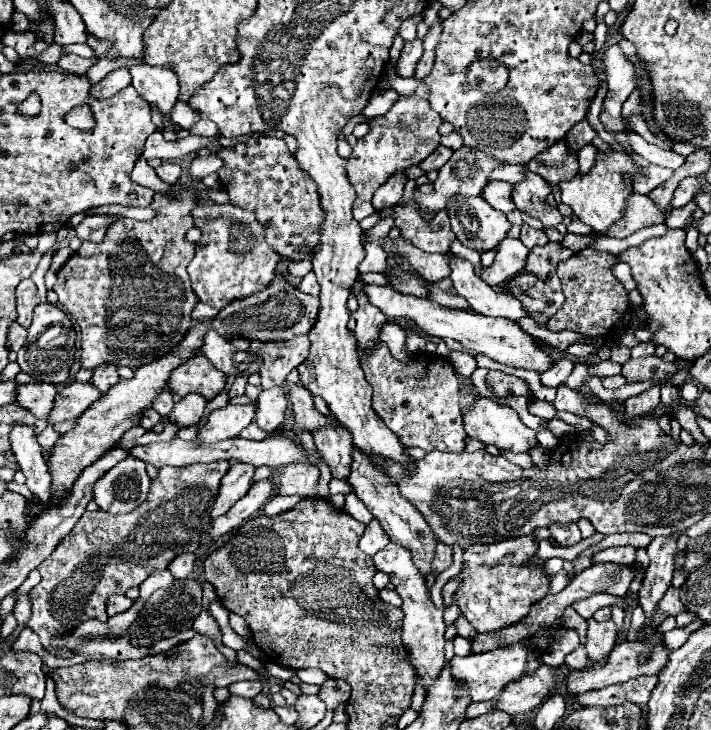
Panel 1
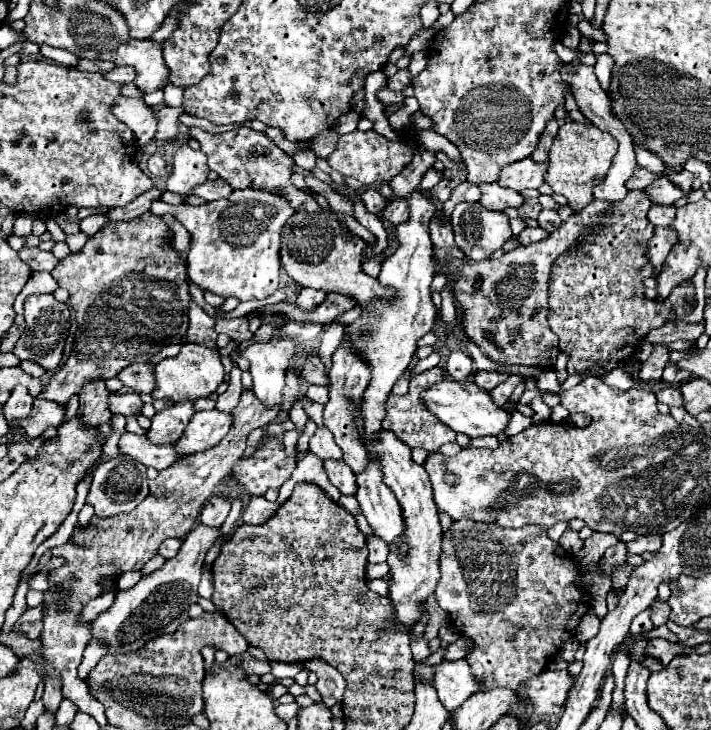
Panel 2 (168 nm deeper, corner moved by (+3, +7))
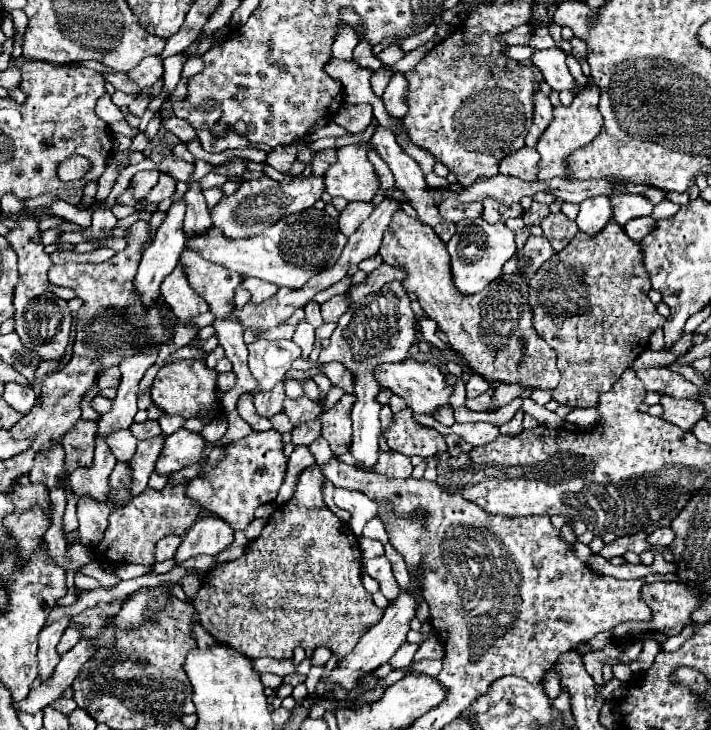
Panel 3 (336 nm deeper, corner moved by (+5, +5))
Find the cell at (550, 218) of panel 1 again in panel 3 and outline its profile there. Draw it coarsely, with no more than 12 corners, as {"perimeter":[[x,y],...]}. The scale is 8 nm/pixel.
{"perimeter":[[522,147],[502,159],[500,173],[536,181],[540,155]]}

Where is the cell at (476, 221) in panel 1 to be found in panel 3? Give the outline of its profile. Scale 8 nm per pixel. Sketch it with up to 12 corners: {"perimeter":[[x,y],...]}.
{"perimeter":[[482,217],[446,245],[458,291],[482,291],[514,255],[514,233]]}

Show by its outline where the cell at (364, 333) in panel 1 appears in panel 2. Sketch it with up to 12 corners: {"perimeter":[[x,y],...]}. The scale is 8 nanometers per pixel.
{"perimeter":[[342,341],[324,425],[354,473],[368,463],[354,425],[370,367]]}

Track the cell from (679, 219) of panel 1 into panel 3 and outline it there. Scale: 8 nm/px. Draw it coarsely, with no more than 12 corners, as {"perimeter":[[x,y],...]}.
{"perimeter":[[654,217],[632,219],[624,225],[634,239],[644,239],[654,227]]}

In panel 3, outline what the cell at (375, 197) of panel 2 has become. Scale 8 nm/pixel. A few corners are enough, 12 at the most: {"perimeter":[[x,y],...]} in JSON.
{"perimeter":[[348,203],[338,225],[350,237],[372,213],[372,203]]}

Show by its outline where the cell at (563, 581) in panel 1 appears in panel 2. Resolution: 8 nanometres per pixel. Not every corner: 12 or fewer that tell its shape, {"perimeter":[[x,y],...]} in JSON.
{"perimeter":[[594,533],[584,541],[576,559],[580,569],[600,561],[618,543],[616,535]]}

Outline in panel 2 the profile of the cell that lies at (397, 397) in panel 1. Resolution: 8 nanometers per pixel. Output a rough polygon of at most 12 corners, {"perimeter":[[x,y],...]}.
{"perimeter":[[438,367],[414,375],[390,395],[382,427],[410,449],[434,453],[456,433],[420,403],[444,379]]}

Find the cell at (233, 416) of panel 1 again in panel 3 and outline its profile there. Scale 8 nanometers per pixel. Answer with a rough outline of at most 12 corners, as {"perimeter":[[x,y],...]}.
{"perimeter":[[180,427],[166,437],[158,467],[170,475],[200,461],[206,439]]}

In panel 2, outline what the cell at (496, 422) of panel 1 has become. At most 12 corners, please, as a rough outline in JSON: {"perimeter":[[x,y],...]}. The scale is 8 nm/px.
{"perimeter":[[472,381],[424,389],[422,405],[468,437],[498,435],[510,415]]}

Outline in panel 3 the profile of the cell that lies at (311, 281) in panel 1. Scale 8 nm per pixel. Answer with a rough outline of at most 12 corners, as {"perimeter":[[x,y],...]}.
{"perimeter":[[304,305],[304,321],[314,327],[322,325],[320,305]]}

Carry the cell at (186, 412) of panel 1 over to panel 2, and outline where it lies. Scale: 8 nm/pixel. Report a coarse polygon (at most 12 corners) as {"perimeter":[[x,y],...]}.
{"perimeter":[[176,403],[152,417],[146,435],[172,445],[184,433],[194,405]]}

